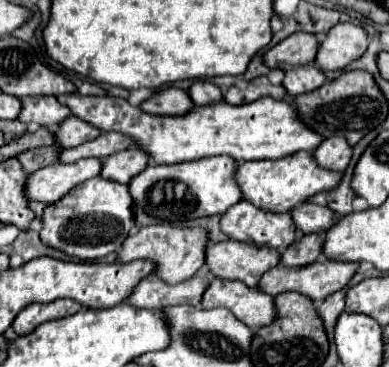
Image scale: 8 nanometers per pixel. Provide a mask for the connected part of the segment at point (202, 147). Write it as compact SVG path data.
M58 95L56 97L62 105L66 105L74 117L88 121L90 125L94 125L100 131L118 131L128 135L134 143L138 143L138 149L144 151L148 155L150 161L154 163L182 163L182 161L192 161L192 159L202 159L202 157L212 157L212 155L228 155L232 157L236 163L244 163L244 161L254 161L254 159L280 159L286 155L292 155L296 151L314 151L314 147L320 145L322 137L316 135L314 131L308 131L304 127L304 123L300 123L296 119L296 109L292 107L290 99L282 99L282 101L274 101L270 97L252 101L252 103L244 103L244 105L228 105L228 103L214 103L214 105L206 105L206 107L192 107L188 113L184 115L170 115L170 117L162 117L162 115L148 115L144 111L140 111L140 107L130 105L126 99L120 97L82 97L82 95Z

